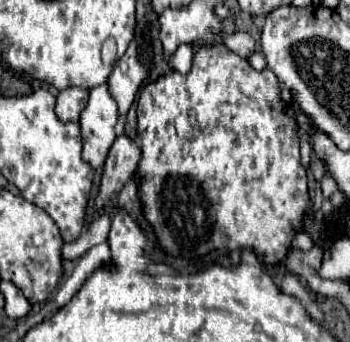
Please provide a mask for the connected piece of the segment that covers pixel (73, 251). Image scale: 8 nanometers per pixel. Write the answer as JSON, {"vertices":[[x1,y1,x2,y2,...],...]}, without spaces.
{"vertices":[[101,215,81,231,81,237,77,241,63,245,63,257,75,257,75,259,83,257,93,245,103,243,107,235,109,235,109,217]]}

